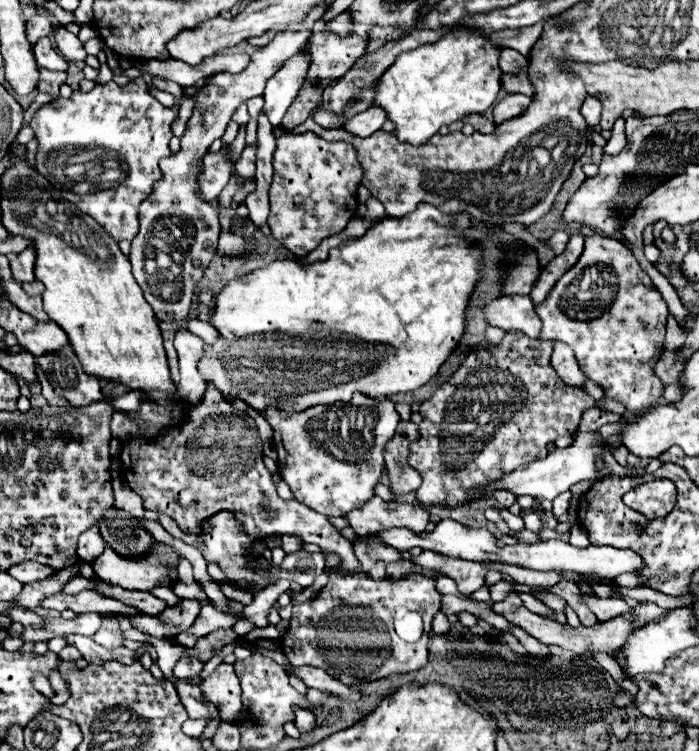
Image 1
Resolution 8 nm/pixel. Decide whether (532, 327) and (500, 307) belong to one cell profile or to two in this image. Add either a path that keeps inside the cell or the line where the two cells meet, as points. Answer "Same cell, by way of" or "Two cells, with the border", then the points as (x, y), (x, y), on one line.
Same cell, by way of (516, 317)

